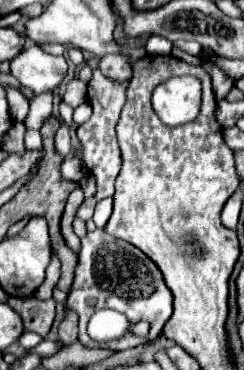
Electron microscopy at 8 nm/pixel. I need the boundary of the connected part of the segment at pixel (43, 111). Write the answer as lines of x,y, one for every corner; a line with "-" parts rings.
38,94
38,96
32,98
30,106
32,106
32,114
28,114
28,118
24,120
24,128
26,130
40,130
42,124
52,114
52,96
50,94
48,96

